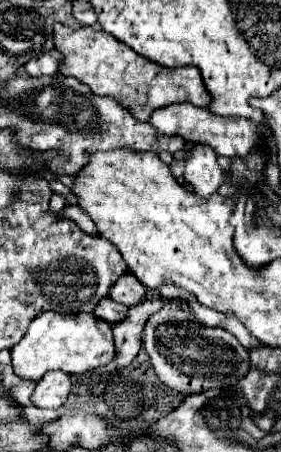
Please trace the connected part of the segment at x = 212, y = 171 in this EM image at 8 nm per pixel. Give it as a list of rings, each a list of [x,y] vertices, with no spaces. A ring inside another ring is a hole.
[[[194,145],[186,157],[184,179],[200,197],[210,197],[224,183],[224,171],[218,165],[216,153],[208,145]]]

